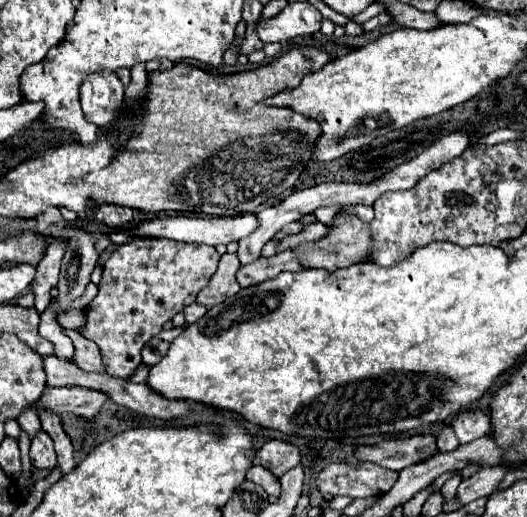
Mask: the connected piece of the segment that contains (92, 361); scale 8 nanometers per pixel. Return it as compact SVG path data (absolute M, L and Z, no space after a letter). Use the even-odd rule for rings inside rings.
M65 330L65 334L71 338L71 342L75 346L73 362L85 372L103 372L103 362L101 362L101 356L99 356L99 350L95 348L95 344L91 344L91 340L83 338L75 330Z

